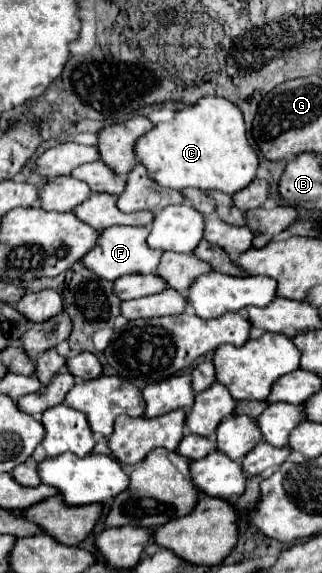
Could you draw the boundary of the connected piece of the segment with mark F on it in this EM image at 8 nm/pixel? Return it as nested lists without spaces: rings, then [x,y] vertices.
[[[112,226],[106,228],[104,232],[100,232],[100,238],[96,242],[96,246],[84,256],[84,266],[90,268],[94,274],[98,274],[100,278],[106,280],[116,280],[124,274],[152,274],[156,272],[158,264],[160,264],[160,256],[164,252],[148,248],[148,228],[142,226]]]

